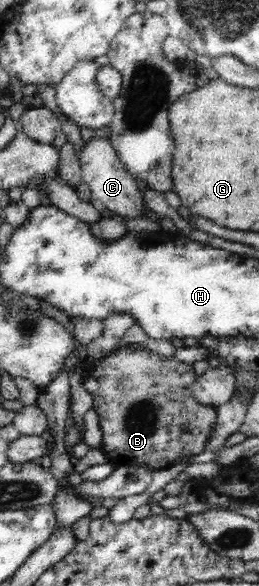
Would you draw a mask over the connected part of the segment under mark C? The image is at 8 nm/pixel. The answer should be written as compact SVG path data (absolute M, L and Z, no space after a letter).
M109 136L95 140L83 141L81 153L78 155L82 180L91 189L90 203L99 211L105 208L113 214L119 214L123 218L139 218L145 212L143 206L144 195L137 188L136 178L126 171L125 165L117 156L117 151L111 144Z

